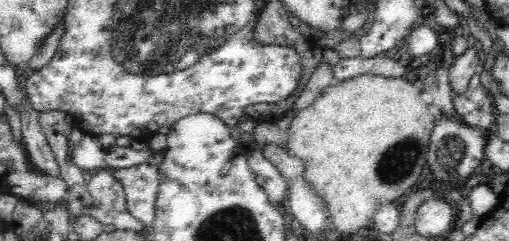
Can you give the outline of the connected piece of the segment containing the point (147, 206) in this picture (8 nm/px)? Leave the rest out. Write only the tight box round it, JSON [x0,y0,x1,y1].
[112,162,158,225]

